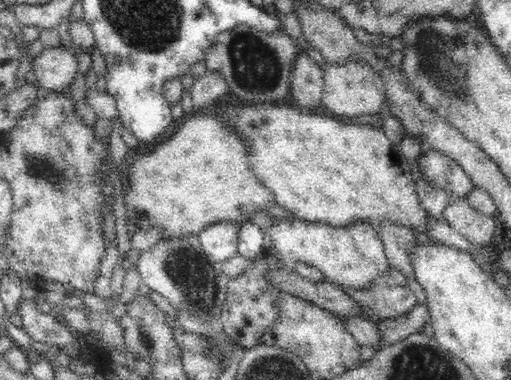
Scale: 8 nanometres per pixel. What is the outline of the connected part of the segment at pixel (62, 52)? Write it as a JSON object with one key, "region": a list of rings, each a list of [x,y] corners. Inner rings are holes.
{"region":[[[64,46],[44,48],[36,57],[31,58],[31,69],[36,77],[36,84],[48,92],[61,91],[70,86],[77,75],[79,65],[77,57]]]}

